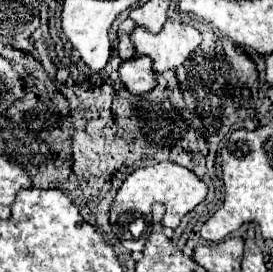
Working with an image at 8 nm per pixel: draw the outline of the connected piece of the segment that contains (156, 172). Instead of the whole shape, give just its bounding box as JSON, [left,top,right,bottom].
[110,162,206,252]

